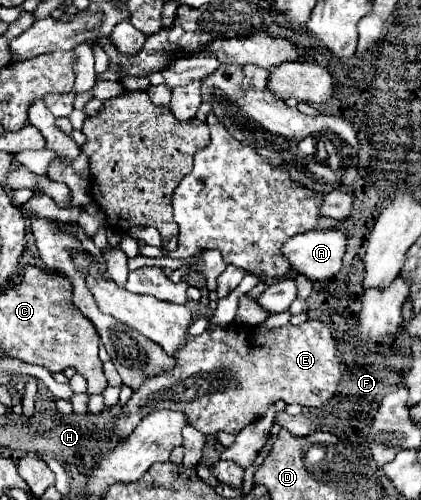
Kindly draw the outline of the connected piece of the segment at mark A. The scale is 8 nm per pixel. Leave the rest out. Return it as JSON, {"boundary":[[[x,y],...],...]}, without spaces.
{"boundary":[[[308,230],[292,236],[282,252],[288,256],[292,270],[310,280],[328,280],[342,268],[348,234],[340,230]]]}

